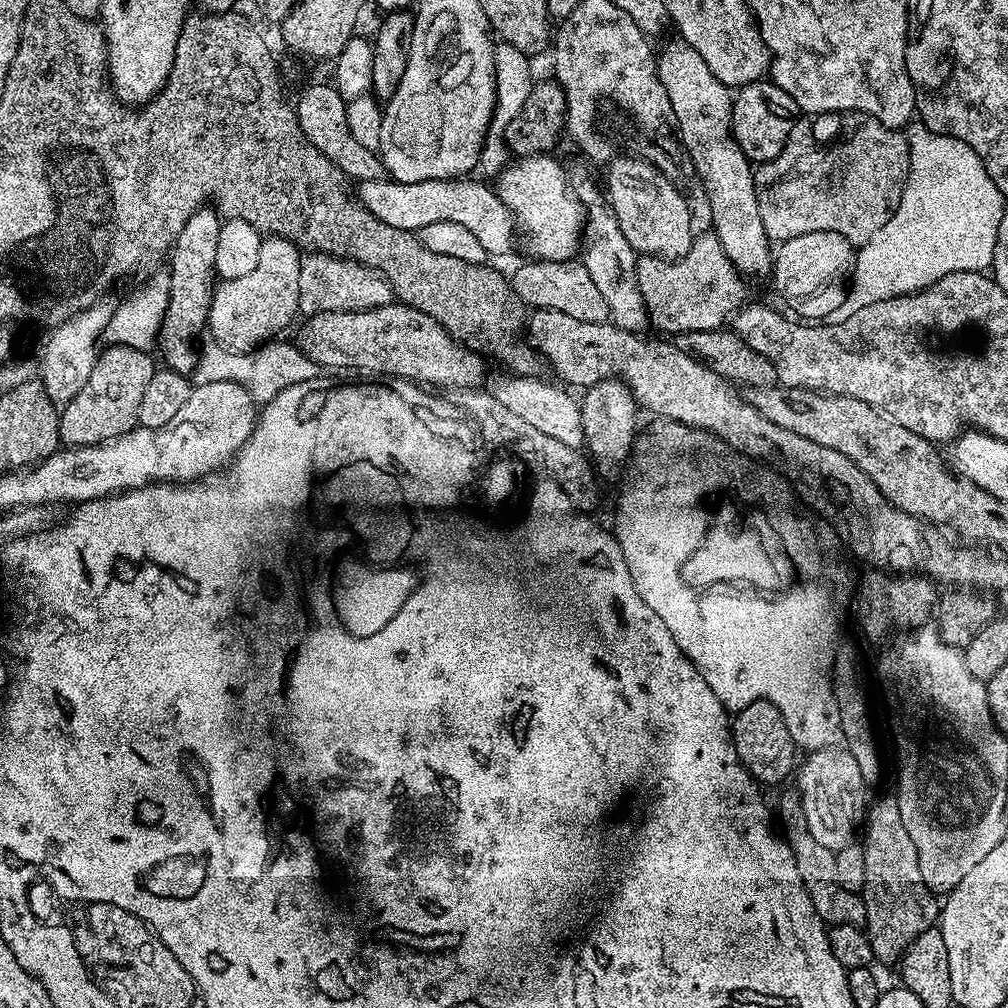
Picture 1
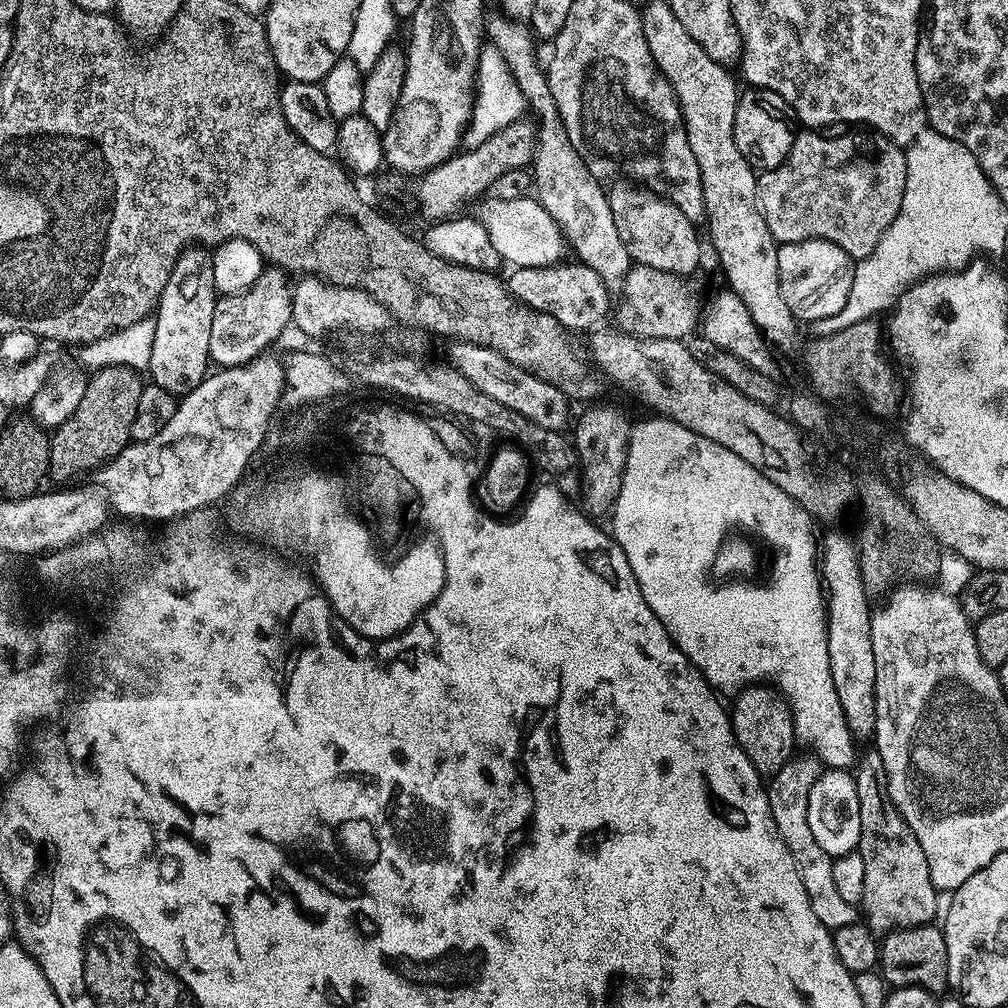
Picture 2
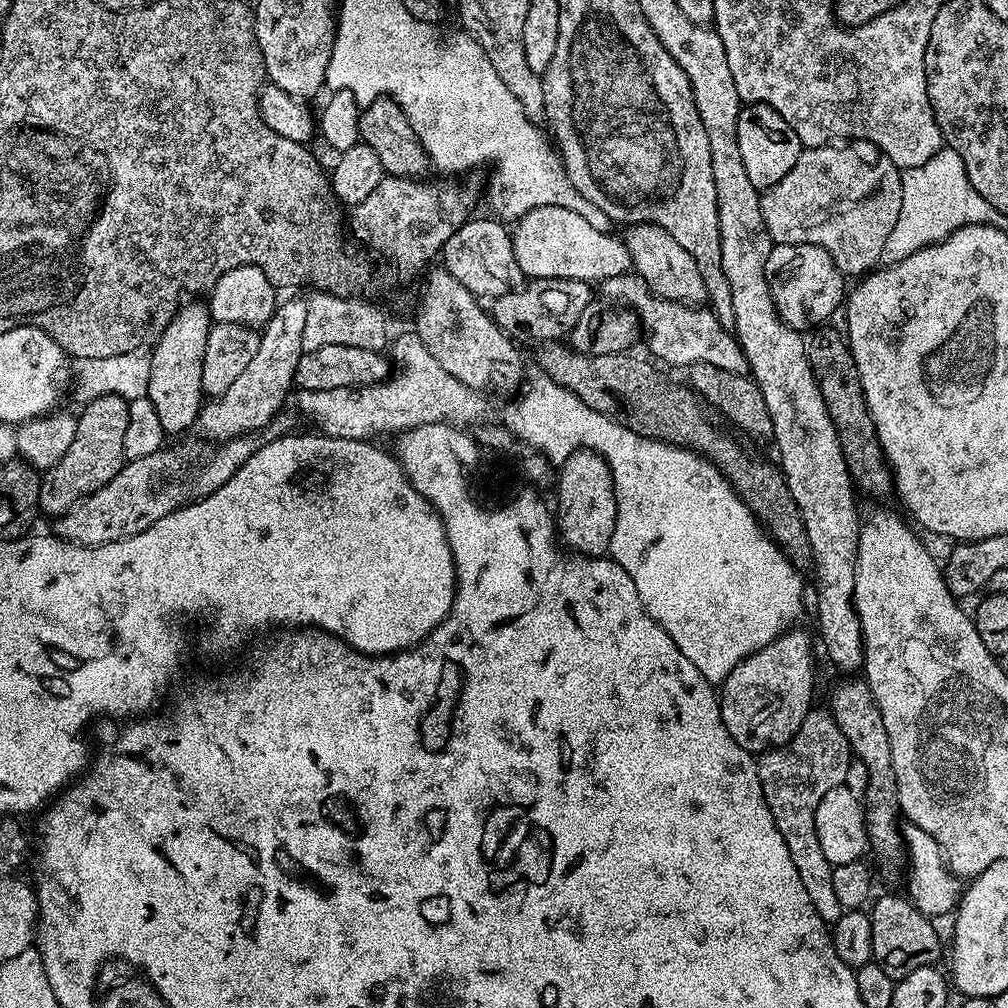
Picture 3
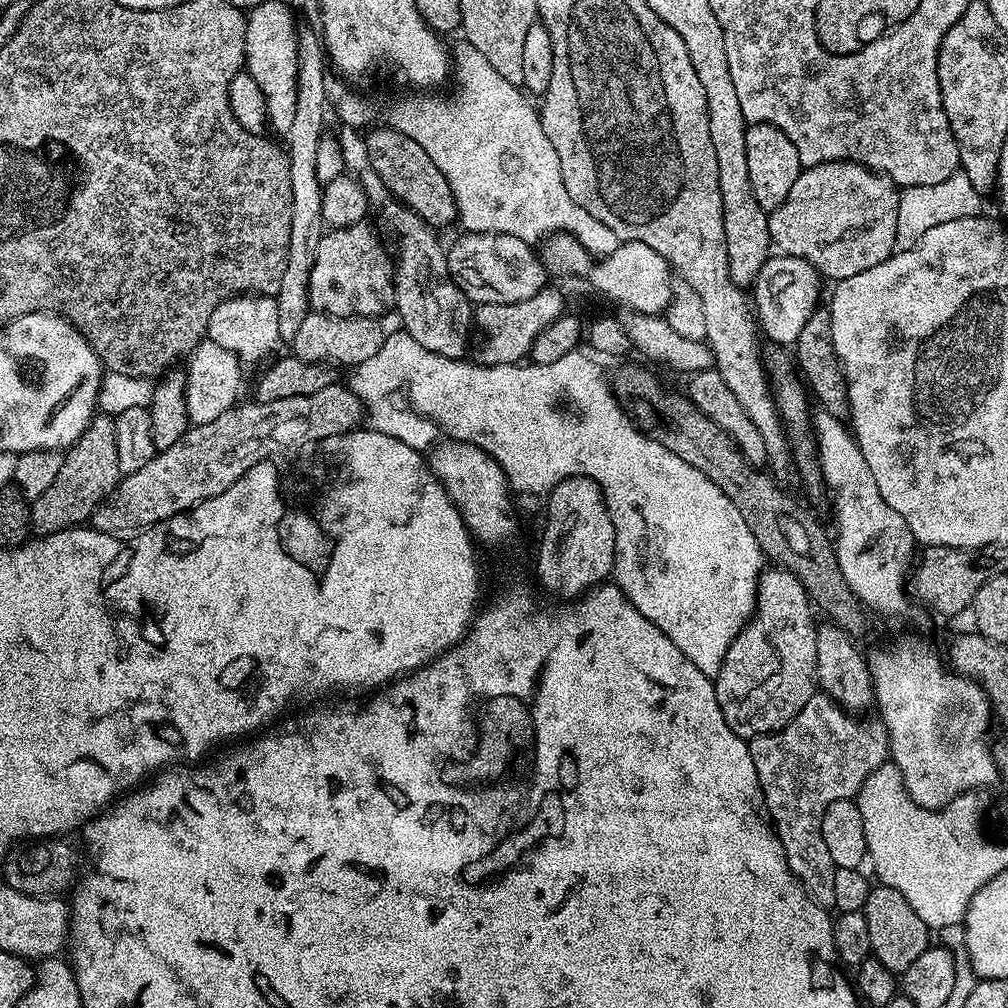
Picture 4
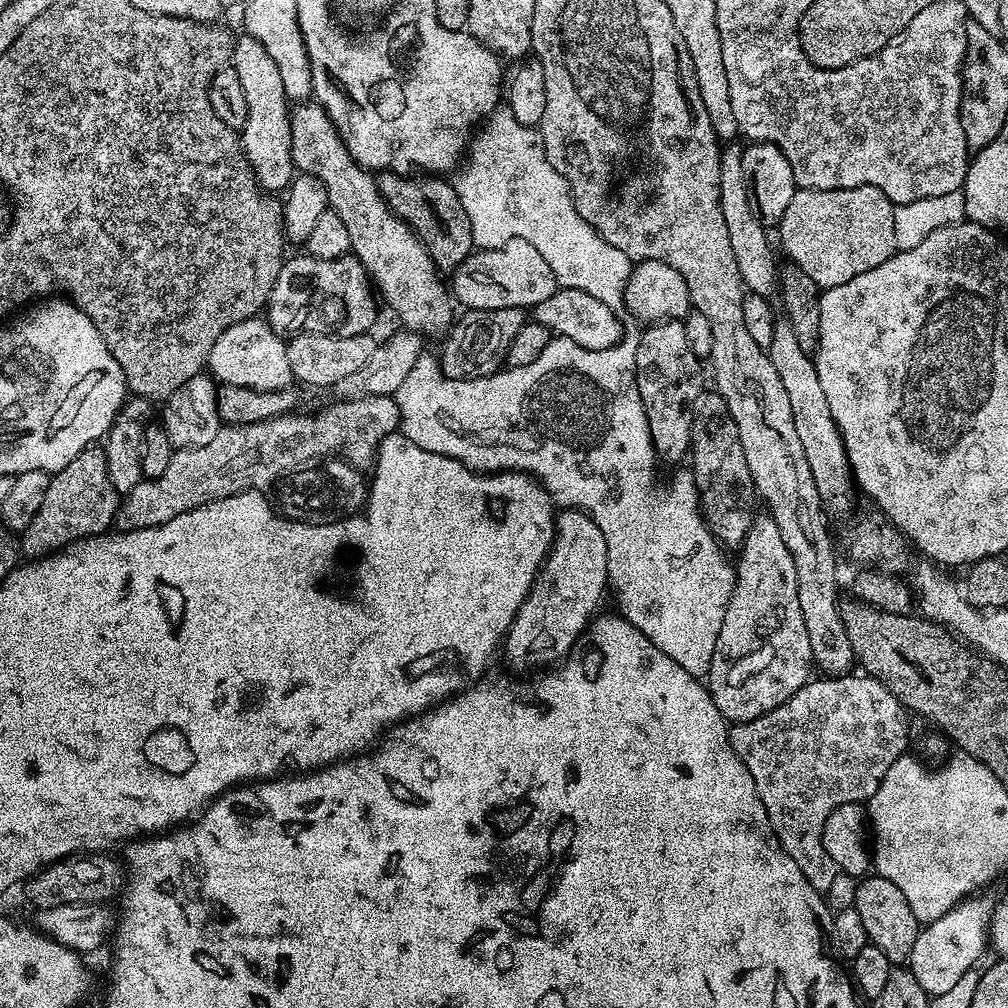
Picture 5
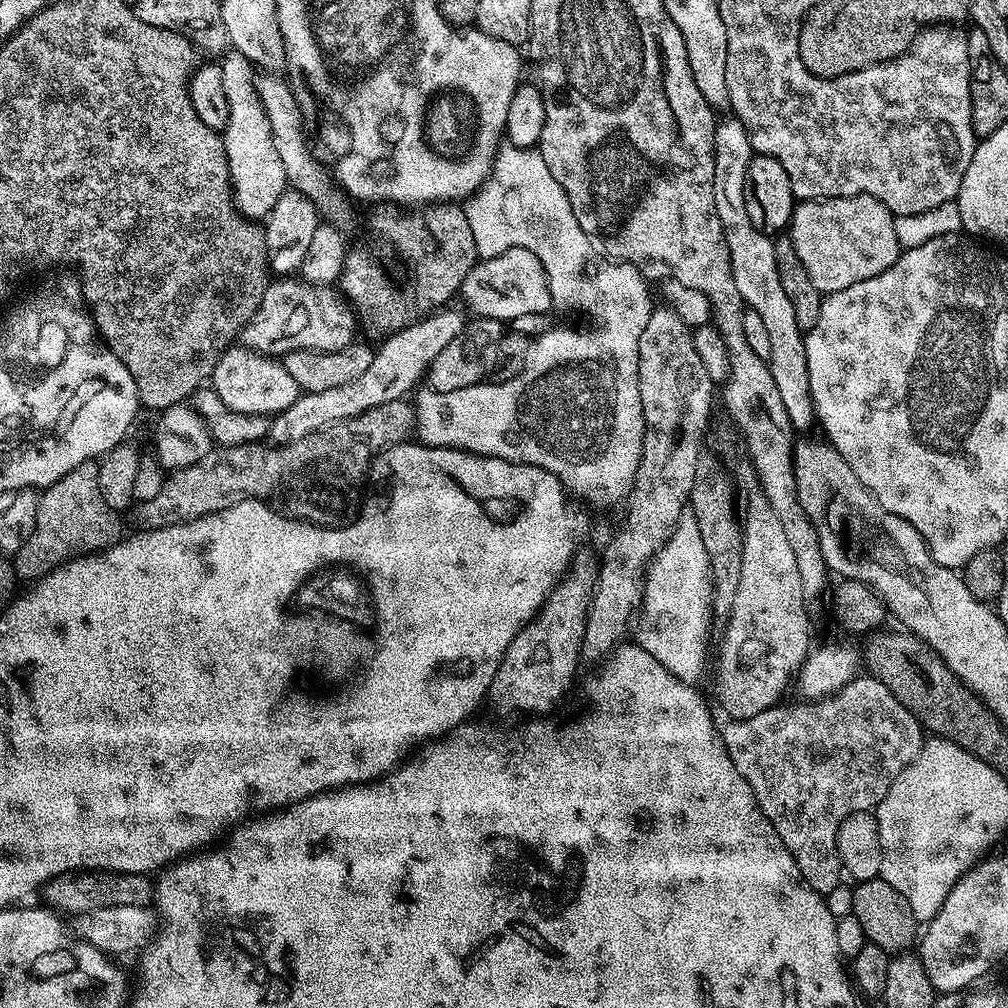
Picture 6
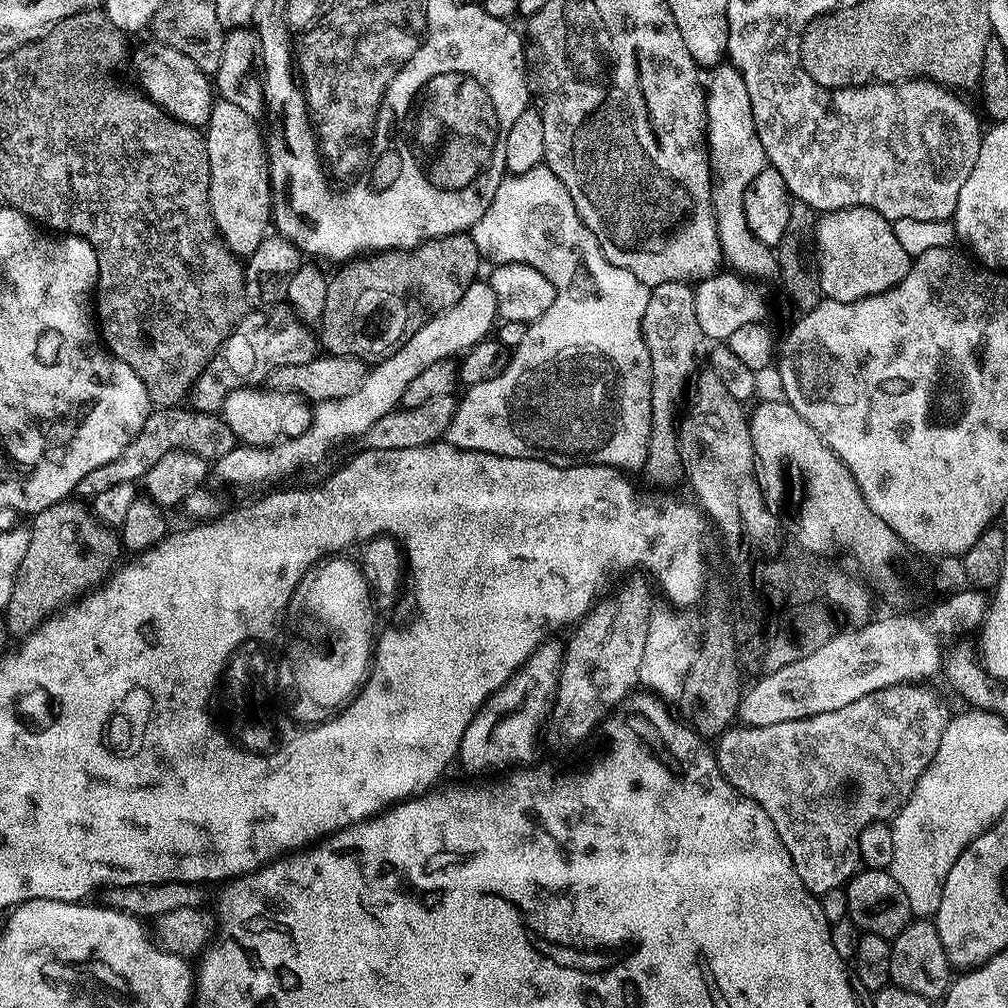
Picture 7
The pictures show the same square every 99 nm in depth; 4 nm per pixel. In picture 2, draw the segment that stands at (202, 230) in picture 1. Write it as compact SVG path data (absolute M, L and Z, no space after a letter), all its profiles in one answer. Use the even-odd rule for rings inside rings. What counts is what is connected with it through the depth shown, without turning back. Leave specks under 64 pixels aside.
M189 250L180 257L179 262L176 263L174 270L170 276L170 282L166 282L166 290L162 292L162 298L160 304L156 307L154 313L154 319L156 325L154 326L154 344L153 354L150 356L149 366L146 369L151 383L162 386L162 390L166 390L171 396L177 398L183 398L188 392L194 390L194 386L198 386L204 380L205 376L210 372L210 326L214 322L214 310L216 309L216 302L218 299L218 293L214 286L214 270L212 269L212 257L207 251L204 250Z

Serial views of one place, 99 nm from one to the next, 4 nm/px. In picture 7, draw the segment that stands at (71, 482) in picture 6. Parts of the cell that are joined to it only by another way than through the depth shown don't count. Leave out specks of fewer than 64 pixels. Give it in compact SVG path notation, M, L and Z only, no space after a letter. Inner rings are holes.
M79 499L59 500L57 504L51 504L49 508L43 508L41 512L35 513L31 520L30 546L22 558L22 566L18 566L10 602L2 616L9 633L16 638L27 636L53 612L82 596L87 590L101 585L112 575L118 564L116 559L119 558L120 552L122 553L122 541L119 535L108 525L103 524L94 515L91 507Z

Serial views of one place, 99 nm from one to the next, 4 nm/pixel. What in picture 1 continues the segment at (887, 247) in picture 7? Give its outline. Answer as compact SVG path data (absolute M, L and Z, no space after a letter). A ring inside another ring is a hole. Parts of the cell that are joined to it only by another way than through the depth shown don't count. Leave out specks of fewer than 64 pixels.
M865 112L855 113L854 118L844 128L844 133L829 148L819 148L812 144L808 136L801 140L789 139L788 145L778 154L778 158L757 163L754 168L758 210L762 214L762 226L769 241L783 242L798 238L798 234L833 232L842 234L854 246L865 244L894 214L906 186L910 154L908 138L903 131L888 128L874 116Z

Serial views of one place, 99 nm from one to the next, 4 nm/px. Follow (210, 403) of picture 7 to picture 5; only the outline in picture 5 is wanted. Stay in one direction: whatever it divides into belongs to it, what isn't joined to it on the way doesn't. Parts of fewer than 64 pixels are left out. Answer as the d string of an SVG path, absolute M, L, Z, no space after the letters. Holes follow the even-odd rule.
M309 254L285 259L278 278L268 295L266 319L272 331L281 338L291 338L301 332L327 336L362 336L373 331L376 324L376 302L373 285L367 270L352 254L335 260L320 260Z

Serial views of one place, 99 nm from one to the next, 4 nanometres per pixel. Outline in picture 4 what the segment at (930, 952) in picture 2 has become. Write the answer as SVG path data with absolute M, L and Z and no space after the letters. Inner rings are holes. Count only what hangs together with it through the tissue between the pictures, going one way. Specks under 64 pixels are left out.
M883 886L869 887L862 911L866 918L866 930L870 930L871 955L882 962L886 970L903 974L929 948L930 925L914 914L914 906L910 906L910 902L906 902L898 890Z

